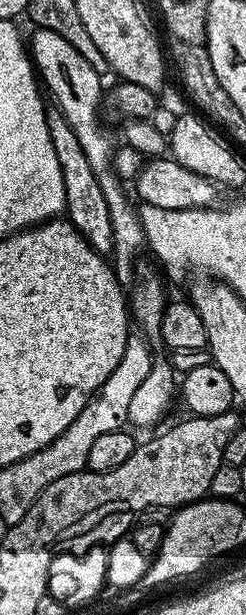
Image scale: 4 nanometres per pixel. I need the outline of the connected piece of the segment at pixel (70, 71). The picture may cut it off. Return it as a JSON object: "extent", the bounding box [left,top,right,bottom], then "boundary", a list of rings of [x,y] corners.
{"extent":[27,28,147,287],"boundary":[[[34,28],[32,32],[33,38],[30,41],[28,38],[27,41],[27,52],[39,76],[40,84],[48,96],[49,93],[53,96],[52,104],[63,115],[63,119],[71,123],[71,131],[75,131],[75,136],[83,147],[83,155],[87,155],[91,171],[95,171],[95,179],[99,179],[99,188],[107,199],[107,215],[111,215],[113,236],[111,264],[114,273],[117,274],[117,282],[123,287],[132,286],[135,281],[135,270],[138,268],[137,260],[140,259],[141,252],[146,252],[147,246],[143,235],[143,223],[139,223],[134,202],[129,202],[129,197],[125,194],[126,186],[113,173],[115,142],[109,138],[100,117],[101,101],[103,105],[102,74],[97,73],[95,67],[91,67],[91,63],[87,63],[87,59],[83,59],[83,55],[79,55],[79,51],[75,51],[75,47],[71,47],[71,43],[67,43],[67,39],[59,35],[59,31]]]}

